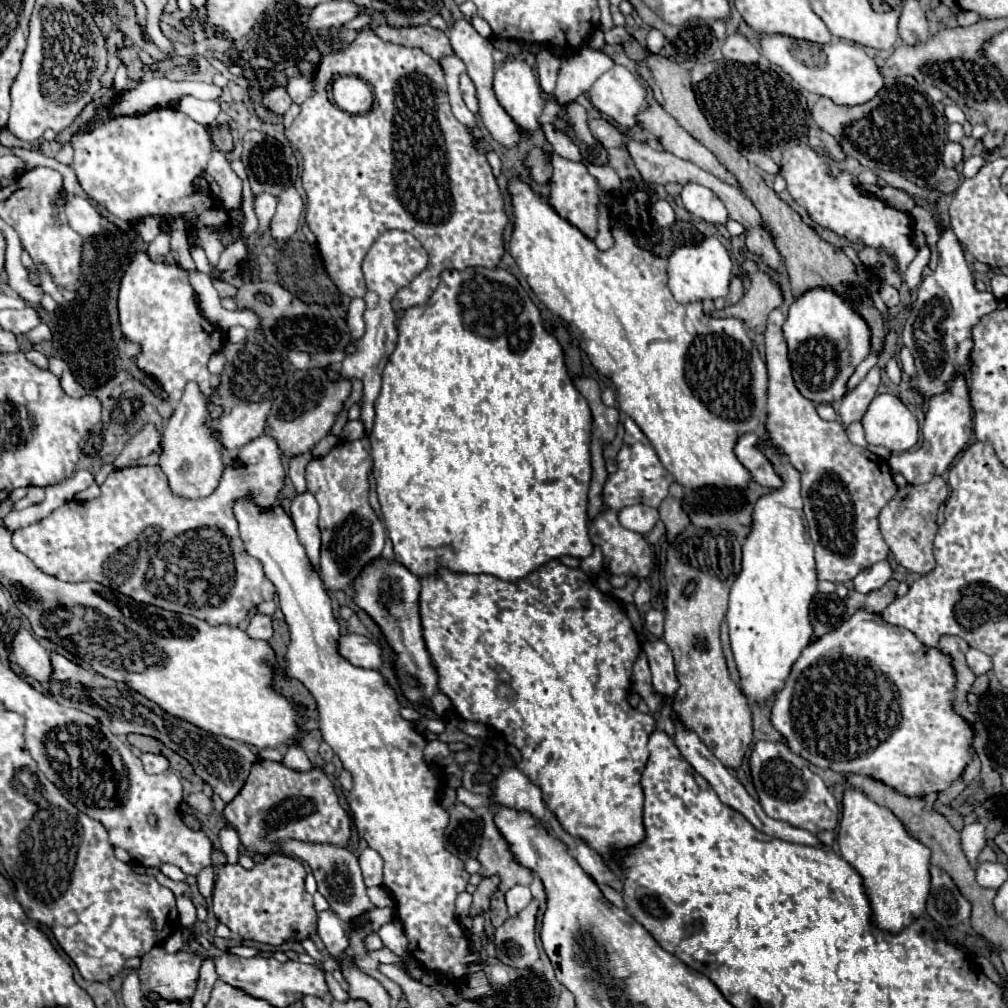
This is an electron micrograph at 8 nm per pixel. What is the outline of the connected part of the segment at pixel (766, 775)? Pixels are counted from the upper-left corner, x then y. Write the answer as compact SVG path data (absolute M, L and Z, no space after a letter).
M756 742L754 750L750 754L750 772L752 772L752 782L758 794L758 800L764 808L764 812L770 818L788 822L796 828L804 828L812 834L818 834L822 830L834 830L838 826L838 804L834 800L834 796L830 794L830 790L826 788L826 784L822 782L822 778L818 774L814 774L810 768L810 762L804 760L802 756L794 754L788 750L786 744L782 742Z

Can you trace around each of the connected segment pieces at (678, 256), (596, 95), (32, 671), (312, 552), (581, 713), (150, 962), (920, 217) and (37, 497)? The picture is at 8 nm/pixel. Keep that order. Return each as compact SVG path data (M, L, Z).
M704 236L698 242L674 248L668 258L668 286L676 302L694 300L714 300L728 294L728 284L732 278L732 260L728 250L716 236Z
M614 64L590 88L592 104L622 128L636 124L636 114L646 106L646 90L638 76Z
M24 628L18 630L16 636L14 636L12 654L14 654L18 666L24 670L26 676L30 676L30 678L34 678L34 680L38 680L38 682L42 682L42 684L48 686L50 676L52 676L50 654Z
M310 492L298 494L292 500L292 522L300 544L316 572L320 572L320 528L318 528L318 502Z
M550 560L524 576L518 582L504 582L490 574L456 574L446 568L438 568L434 574L422 576L422 592L420 592L420 616L422 616L422 628L424 628L424 640L428 646L428 652L432 654L432 660L440 674L440 690L452 700L458 714L464 720L480 722L486 726L492 726L500 730L510 744L514 744L522 752L522 762L518 768L542 788L542 798L552 810L558 820L562 822L564 830L570 832L574 838L586 840L608 864L612 870L614 866L614 850L628 848L644 840L644 822L642 822L642 804L644 804L644 792L640 786L640 774L644 770L644 764L648 762L648 738L656 730L656 722L650 714L642 714L634 710L628 704L628 688L622 684L630 684L632 666L640 654L638 638L632 630L632 624L628 616L622 610L622 604L608 594L602 594L582 570L568 568L560 560Z
M154 946L148 954L142 956L142 964L138 970L142 994L148 996L150 992L156 992L162 1000L168 1000L168 1002L190 1002L196 992L198 972L200 972L202 962L204 962L204 958L190 950L180 950L176 954L171 954L162 946Z
M916 208L910 212L914 218L915 229L921 230L926 237L926 243L932 248L932 258L930 258L930 268L936 268L936 244L941 235L941 229L938 220L934 218L934 214L928 208Z
M30 486L30 488L28 488L28 496L26 496L26 498L22 498L20 502L16 502L16 504L14 504L14 508L16 508L16 510L22 510L22 508L26 508L26 506L40 504L42 500L44 500L44 488Z

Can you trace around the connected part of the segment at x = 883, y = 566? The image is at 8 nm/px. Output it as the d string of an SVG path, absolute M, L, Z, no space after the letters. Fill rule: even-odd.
M878 562L876 566L870 566L868 570L860 572L856 578L854 578L854 588L862 594L868 594L868 592L874 592L874 590L880 590L888 580L892 578L892 568L888 562Z

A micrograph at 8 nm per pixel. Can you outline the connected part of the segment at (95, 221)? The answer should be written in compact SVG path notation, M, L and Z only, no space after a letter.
M68 196L64 214L68 218L68 224L74 232L78 232L82 238L90 238L92 234L102 232L102 216L96 212L96 208L80 196Z

